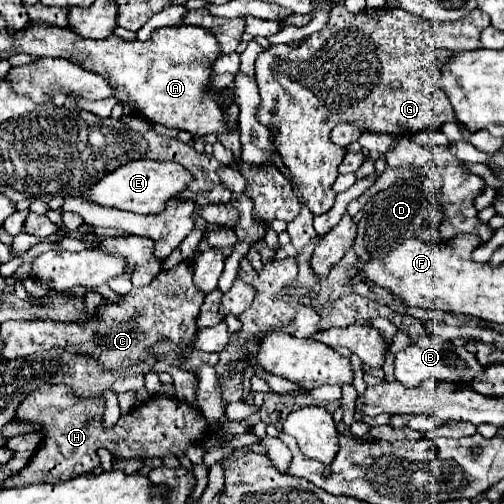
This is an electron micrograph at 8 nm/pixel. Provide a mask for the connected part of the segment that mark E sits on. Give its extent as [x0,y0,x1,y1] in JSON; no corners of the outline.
[88,159,194,215]

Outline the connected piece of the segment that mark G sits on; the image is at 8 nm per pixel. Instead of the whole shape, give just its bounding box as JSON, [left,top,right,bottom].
[254,3,490,215]

